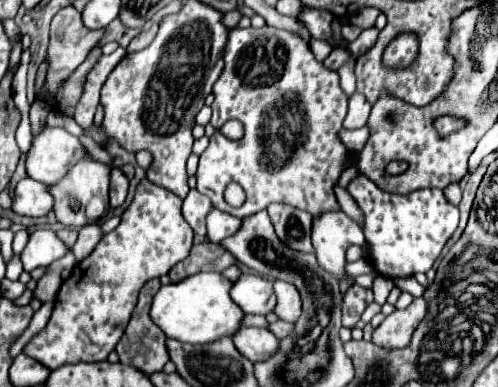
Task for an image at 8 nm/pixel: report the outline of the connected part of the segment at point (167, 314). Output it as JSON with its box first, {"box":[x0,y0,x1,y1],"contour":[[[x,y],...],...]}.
{"box":[151,272,245,344],"contour":[[[201,272],[175,284],[165,284],[153,298],[151,318],[165,332],[167,338],[175,338],[187,344],[211,344],[223,336],[235,336],[241,328],[245,312],[231,300],[231,280],[217,272]]]}

